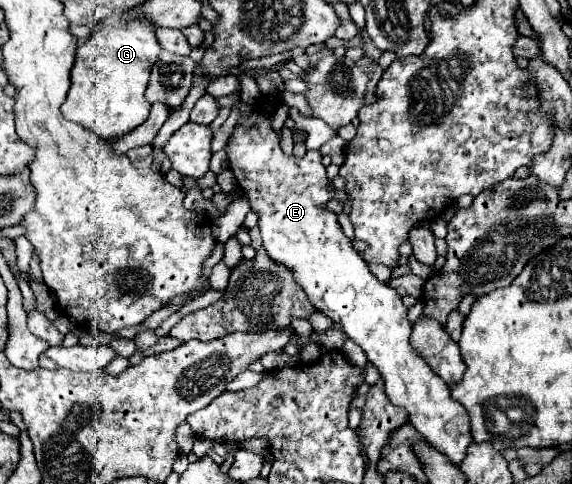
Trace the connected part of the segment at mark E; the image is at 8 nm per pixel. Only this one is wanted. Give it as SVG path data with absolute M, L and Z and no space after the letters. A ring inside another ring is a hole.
M273 100L257 104L247 112L247 118L233 128L225 144L229 168L235 176L239 174L239 188L247 192L249 206L259 216L267 254L289 266L313 306L333 322L339 322L343 332L365 350L367 360L379 368L385 380L387 396L395 406L409 412L409 422L425 436L429 446L459 464L465 458L467 446L473 442L467 410L451 398L449 386L411 348L411 324L401 296L369 272L365 260L353 250L353 242L343 234L337 214L327 210L335 186L321 162L323 154L309 150L303 158L287 156L281 150L279 132L271 126L275 110L277 104L273 104Z

